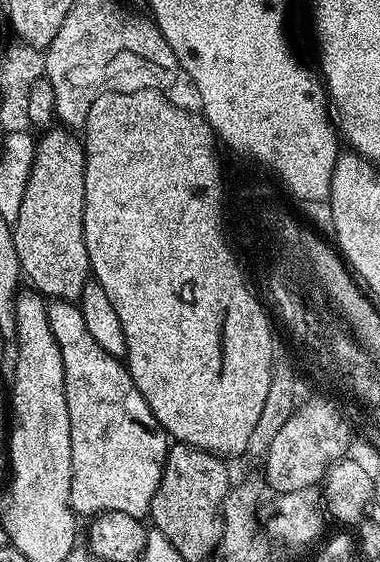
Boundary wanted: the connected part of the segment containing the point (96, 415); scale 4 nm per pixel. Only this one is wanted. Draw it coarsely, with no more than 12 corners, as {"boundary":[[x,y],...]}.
{"boundary":[[50,301],[69,506],[144,519],[171,439],[126,363]]}

